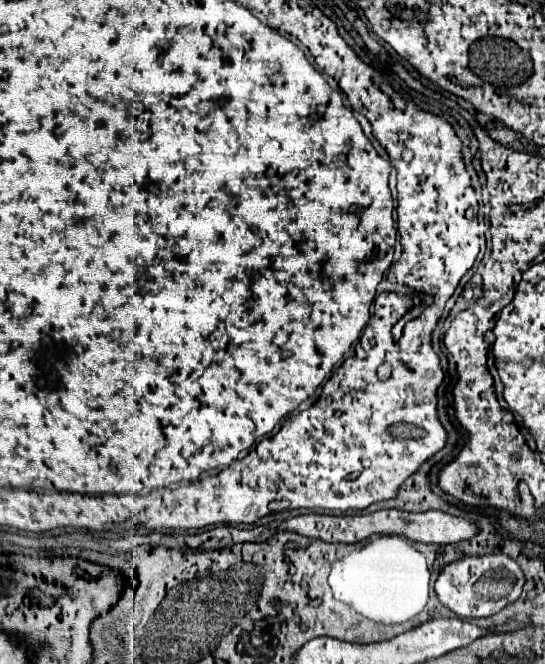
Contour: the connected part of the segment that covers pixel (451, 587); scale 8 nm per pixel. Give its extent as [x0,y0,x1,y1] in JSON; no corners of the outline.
[436,554,524,618]

